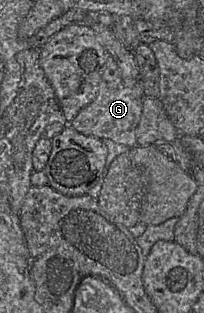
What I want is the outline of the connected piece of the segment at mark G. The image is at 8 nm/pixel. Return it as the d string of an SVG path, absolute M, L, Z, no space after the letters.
M102 79L96 99L83 108L67 126L86 136L107 138L129 148L135 147L137 146L136 129L142 115L143 99L142 83L138 82L132 87L123 85L120 88L111 89Z

